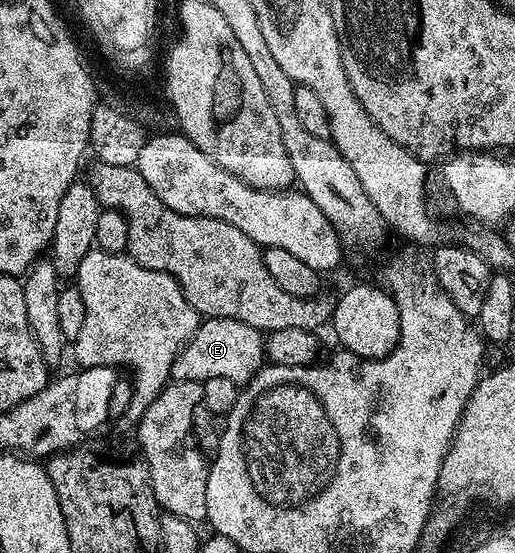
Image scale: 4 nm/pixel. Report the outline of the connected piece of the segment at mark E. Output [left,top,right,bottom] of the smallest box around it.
[172,317,266,385]

